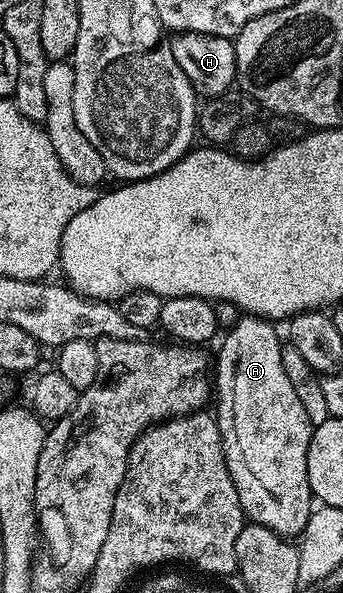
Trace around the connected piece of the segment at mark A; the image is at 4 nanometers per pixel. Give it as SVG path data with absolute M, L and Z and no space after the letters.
M241 315L239 320L232 328L223 333L219 341L220 353L214 356L214 404L216 400L216 409L214 415L216 425L222 438L222 450L226 458L226 466L230 470L230 478L234 482L234 490L238 490L238 502L242 506L245 517L251 523L261 524L270 530L274 530L278 535L285 538L296 538L303 533L305 526L308 525L308 519L311 518L314 511L314 497L310 488L310 482L307 480L307 448L310 446L313 425L310 418L306 418L306 410L302 406L298 394L294 390L290 378L286 378L286 370L282 367L282 336L276 333L277 325L271 320L266 320L262 316Z

